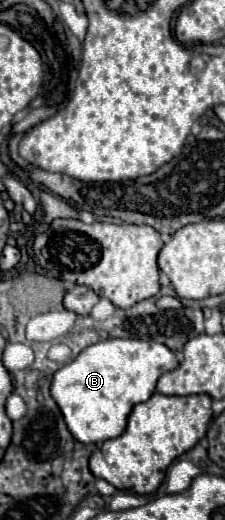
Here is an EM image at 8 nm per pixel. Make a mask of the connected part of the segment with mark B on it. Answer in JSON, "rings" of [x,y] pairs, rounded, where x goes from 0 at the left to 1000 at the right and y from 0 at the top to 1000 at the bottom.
{"rings":[[[476,652],[396,663],[316,698],[280,702],[236,721],[227,760],[271,783],[280,806],[342,848],[458,852],[556,829],[582,787],[680,760],[698,729],[724,717],[787,706],[787,683],[716,660],[627,652]]]}

